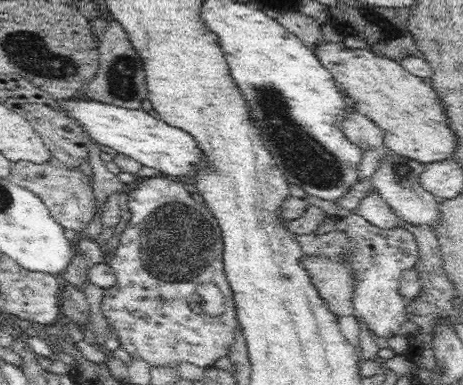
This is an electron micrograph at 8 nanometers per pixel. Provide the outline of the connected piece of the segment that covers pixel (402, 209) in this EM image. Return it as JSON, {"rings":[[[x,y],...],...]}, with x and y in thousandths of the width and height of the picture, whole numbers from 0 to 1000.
{"rings":[[[838,400],[829,408],[823,439],[799,465],[814,501],[838,527],[853,558],[879,582],[922,582],[942,590],[950,577],[950,519],[937,504],[907,481],[907,455],[916,449],[918,431],[901,416]]]}

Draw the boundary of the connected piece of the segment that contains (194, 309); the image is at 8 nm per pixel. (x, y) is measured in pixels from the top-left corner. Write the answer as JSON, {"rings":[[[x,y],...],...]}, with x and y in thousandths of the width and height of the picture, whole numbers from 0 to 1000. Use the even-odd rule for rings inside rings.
{"rings":[[[341,455],[337,460],[311,462],[302,478],[285,491],[276,501],[276,545],[281,548],[283,566],[274,579],[270,595],[257,616],[257,634],[242,662],[231,668],[231,683],[246,701],[251,712],[251,743],[227,751],[227,766],[220,777],[218,803],[222,818],[233,834],[235,852],[244,868],[251,868],[259,883],[259,901],[263,909],[272,909],[276,919],[287,930],[300,930],[302,935],[320,943],[324,953],[367,953],[384,956],[395,943],[410,943],[443,958],[445,953],[458,953],[471,930],[484,930],[495,925],[495,914],[510,873],[510,852],[516,852],[516,836],[512,834],[512,810],[508,803],[508,784],[503,777],[503,758],[490,722],[482,704],[482,618],[477,610],[475,584],[469,579],[464,561],[454,551],[454,543],[441,532],[441,527],[428,527],[415,517],[413,504],[393,486],[389,465]],[[432,738],[467,738],[475,748],[475,764],[484,769],[484,784],[475,784],[475,800],[484,805],[475,821],[454,821],[454,816],[441,816],[441,795],[436,795],[436,774],[423,764],[423,748]]]}

